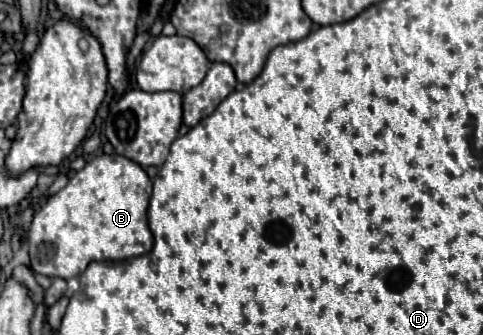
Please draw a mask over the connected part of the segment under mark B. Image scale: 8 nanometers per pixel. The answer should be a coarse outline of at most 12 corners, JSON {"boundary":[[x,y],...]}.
{"boundary":[[92,158],[34,214],[32,268],[66,280],[148,254],[152,180]]}

